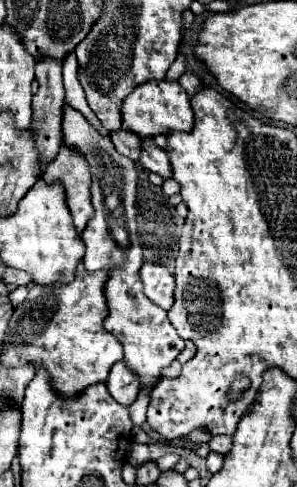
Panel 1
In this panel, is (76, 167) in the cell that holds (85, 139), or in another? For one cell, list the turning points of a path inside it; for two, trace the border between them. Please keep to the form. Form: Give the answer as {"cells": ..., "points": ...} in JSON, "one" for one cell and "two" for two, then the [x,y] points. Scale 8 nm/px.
{"cells":"two","points":[[63,139],[65,143],[76,147],[76,150],[81,152],[84,160],[87,160],[87,163],[90,165],[92,204]]}

